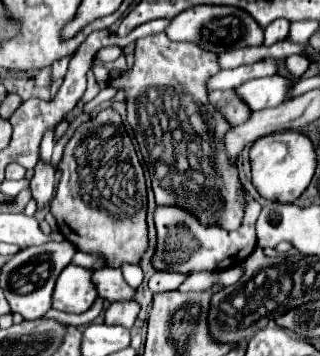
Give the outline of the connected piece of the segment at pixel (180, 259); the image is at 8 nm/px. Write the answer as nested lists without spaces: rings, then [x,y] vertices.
[[[248,195],[248,205],[244,209],[244,223],[238,231],[224,231],[222,227],[204,227],[192,215],[186,215],[180,207],[156,207],[154,223],[158,231],[158,249],[152,259],[156,269],[166,271],[222,271],[226,267],[242,263],[256,247],[256,219],[260,205]]]

